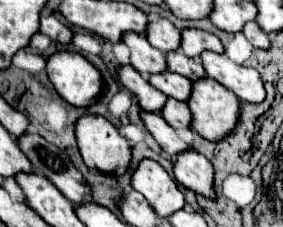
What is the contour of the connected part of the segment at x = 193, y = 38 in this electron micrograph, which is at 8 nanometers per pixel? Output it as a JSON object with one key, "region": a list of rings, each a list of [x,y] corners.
{"region":[[[187,28],[183,30],[183,44],[181,50],[189,56],[189,58],[199,58],[201,52],[211,50],[211,52],[223,52],[223,44],[215,34],[203,32],[203,30],[195,30],[195,28]]]}

